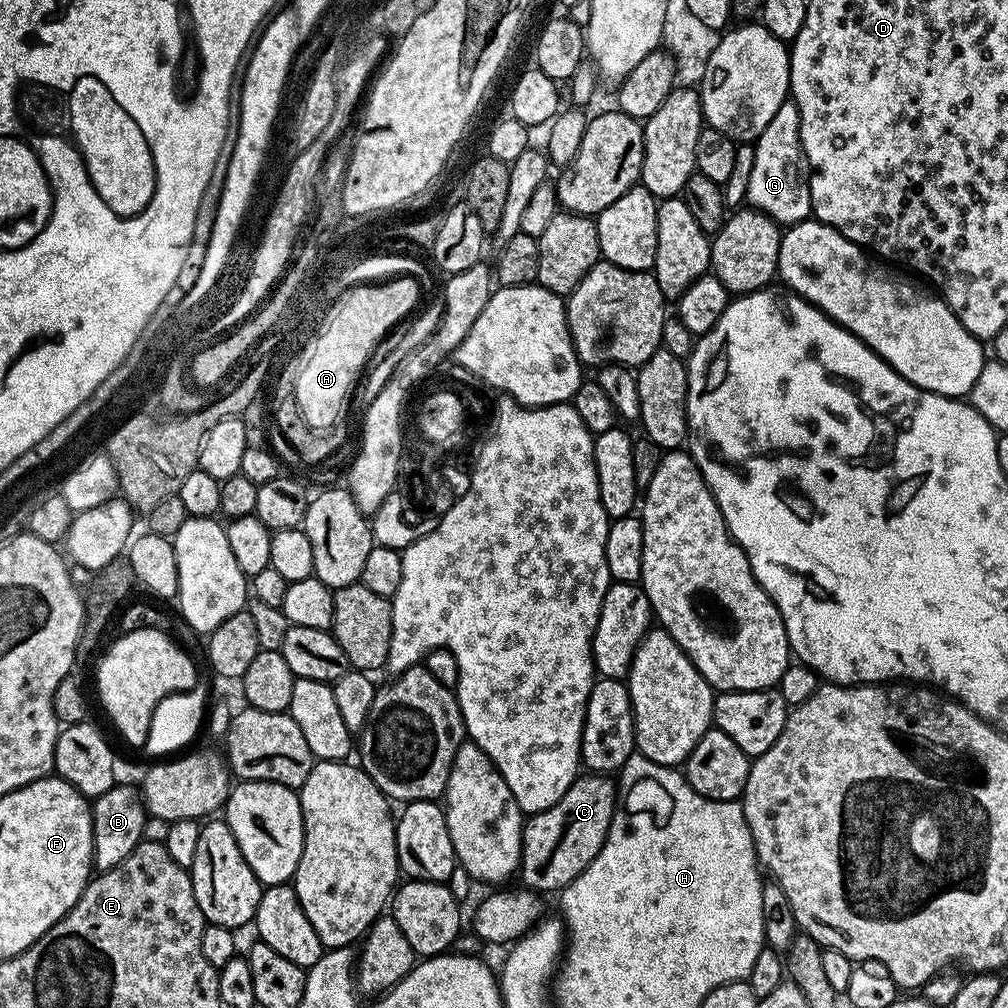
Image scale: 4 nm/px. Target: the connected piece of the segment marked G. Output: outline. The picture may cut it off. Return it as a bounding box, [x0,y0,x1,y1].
[747,102,812,226]

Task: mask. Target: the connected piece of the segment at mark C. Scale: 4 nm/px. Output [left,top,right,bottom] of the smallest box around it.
[518,774,618,894]

